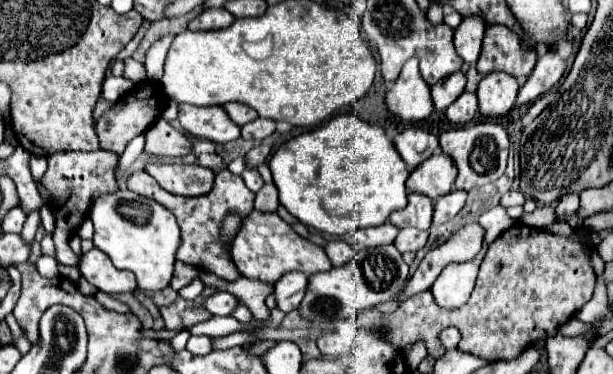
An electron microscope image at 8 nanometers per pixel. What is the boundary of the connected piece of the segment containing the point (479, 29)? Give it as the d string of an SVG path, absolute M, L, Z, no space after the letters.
M465 17L461 25L455 29L455 49L459 57L467 63L475 63L481 53L485 21L479 17Z

